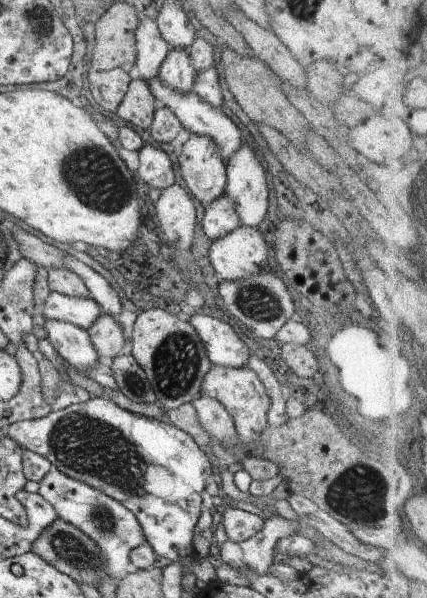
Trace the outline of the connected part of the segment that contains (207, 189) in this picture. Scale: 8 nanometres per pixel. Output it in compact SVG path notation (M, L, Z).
M191 134L178 157L179 173L194 199L209 205L226 191L226 164L220 147L205 134Z

